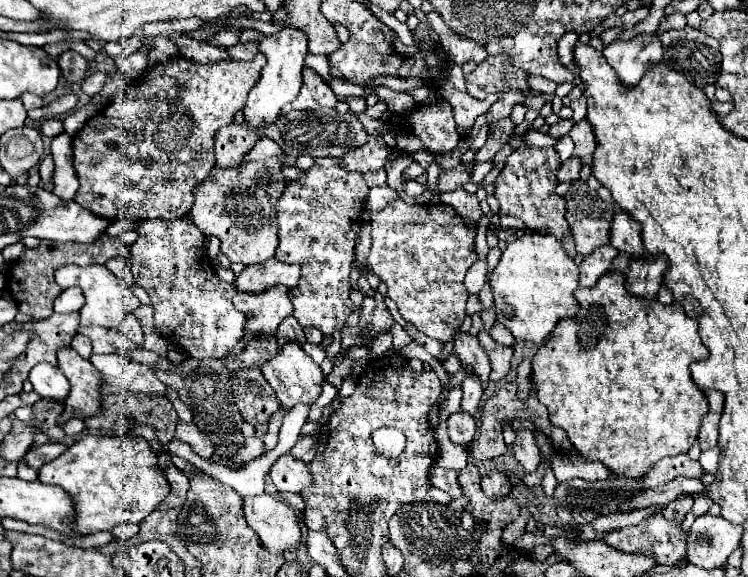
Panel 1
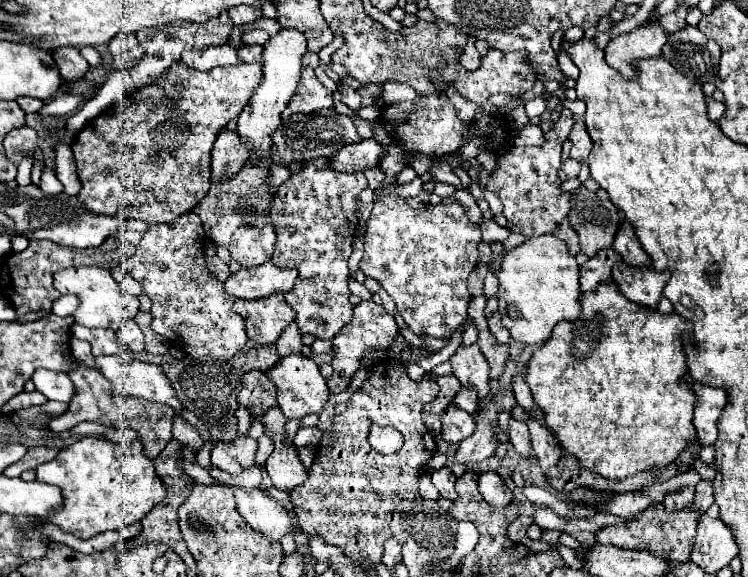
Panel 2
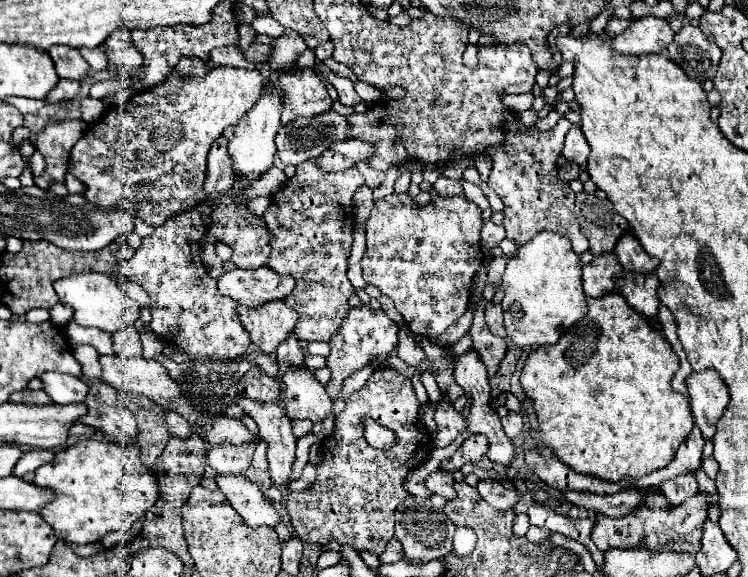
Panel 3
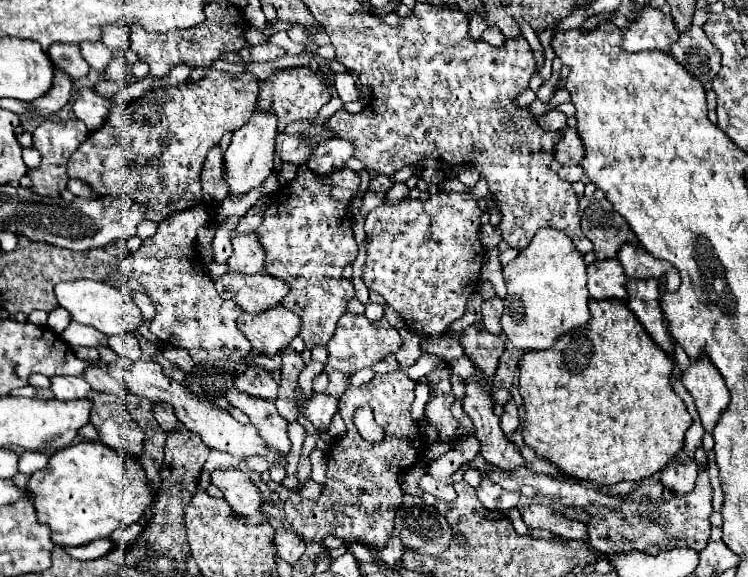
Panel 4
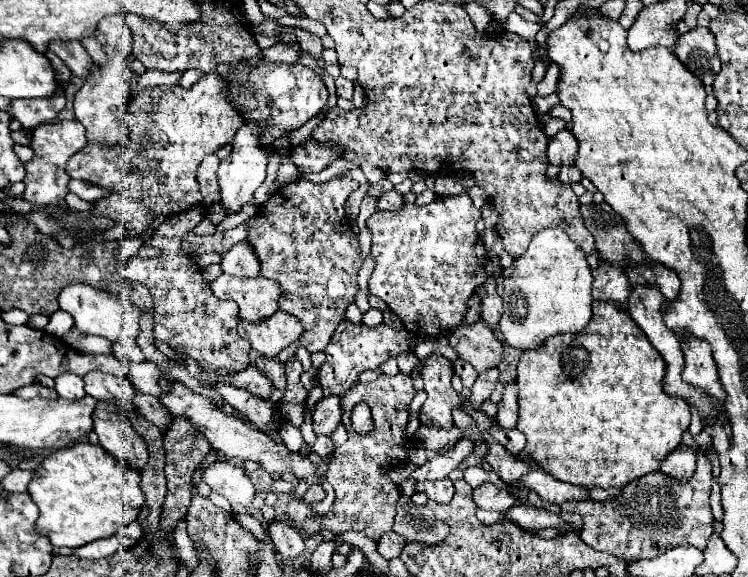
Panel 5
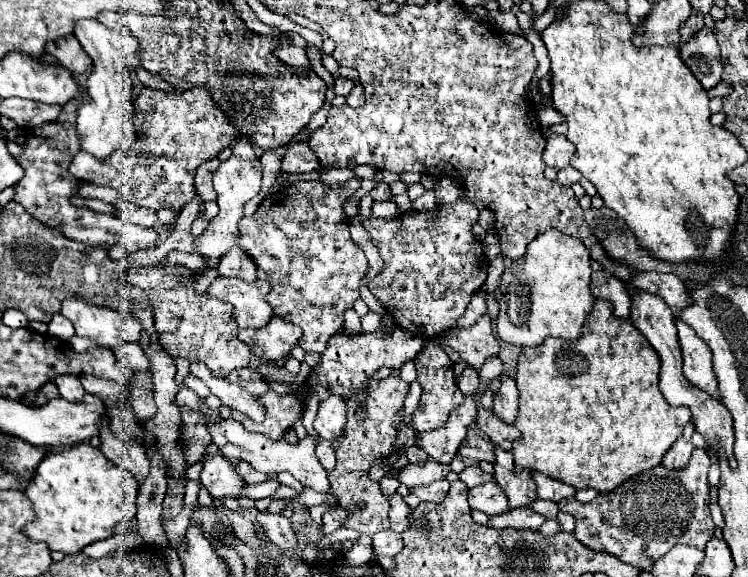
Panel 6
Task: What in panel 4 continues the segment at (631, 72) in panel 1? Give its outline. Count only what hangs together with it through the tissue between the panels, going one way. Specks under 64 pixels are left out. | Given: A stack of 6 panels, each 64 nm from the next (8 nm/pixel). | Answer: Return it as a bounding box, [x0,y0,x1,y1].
[622,6,680,52]

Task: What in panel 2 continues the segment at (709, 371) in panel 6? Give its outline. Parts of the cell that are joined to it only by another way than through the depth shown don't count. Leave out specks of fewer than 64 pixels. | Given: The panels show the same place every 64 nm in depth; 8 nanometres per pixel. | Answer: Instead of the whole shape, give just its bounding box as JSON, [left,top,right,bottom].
[688,380,728,446]

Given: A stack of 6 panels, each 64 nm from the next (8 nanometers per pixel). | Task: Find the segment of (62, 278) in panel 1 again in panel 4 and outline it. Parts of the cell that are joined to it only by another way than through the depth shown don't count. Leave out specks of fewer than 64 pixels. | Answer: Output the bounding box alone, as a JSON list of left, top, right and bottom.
[56,280,142,338]

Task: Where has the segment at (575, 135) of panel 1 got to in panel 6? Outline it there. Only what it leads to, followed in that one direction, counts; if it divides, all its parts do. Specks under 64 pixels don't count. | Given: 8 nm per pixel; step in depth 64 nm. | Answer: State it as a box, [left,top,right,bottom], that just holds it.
[542,136,576,170]

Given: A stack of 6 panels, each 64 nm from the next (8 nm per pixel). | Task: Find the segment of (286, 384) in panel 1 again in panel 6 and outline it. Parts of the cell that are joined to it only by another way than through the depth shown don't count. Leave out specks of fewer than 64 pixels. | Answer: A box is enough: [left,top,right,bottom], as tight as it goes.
[314,396,346,442]

